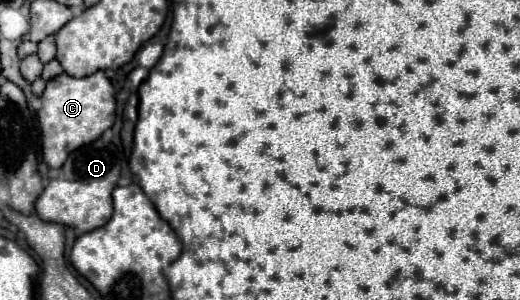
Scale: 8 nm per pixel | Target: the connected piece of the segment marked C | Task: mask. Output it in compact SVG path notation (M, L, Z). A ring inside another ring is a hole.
M102 71L82 79L62 73L48 81L40 99L42 107L38 111L38 123L42 129L42 159L50 169L60 169L74 149L94 143L114 125L114 87Z

